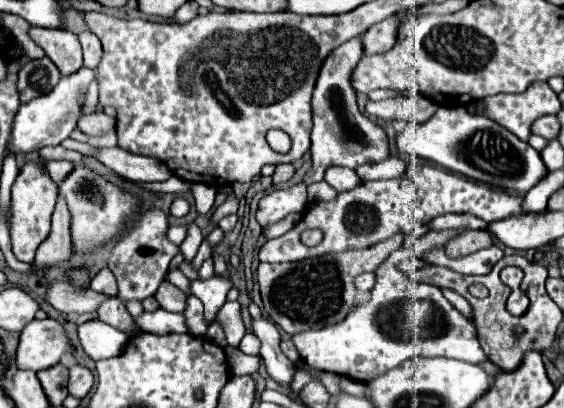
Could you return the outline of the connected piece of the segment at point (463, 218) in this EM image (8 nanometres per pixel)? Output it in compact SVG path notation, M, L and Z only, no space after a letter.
M447 214L439 216L429 224L431 230L443 230L443 228L467 228L467 230L485 230L487 222L479 220L479 216L471 214Z

